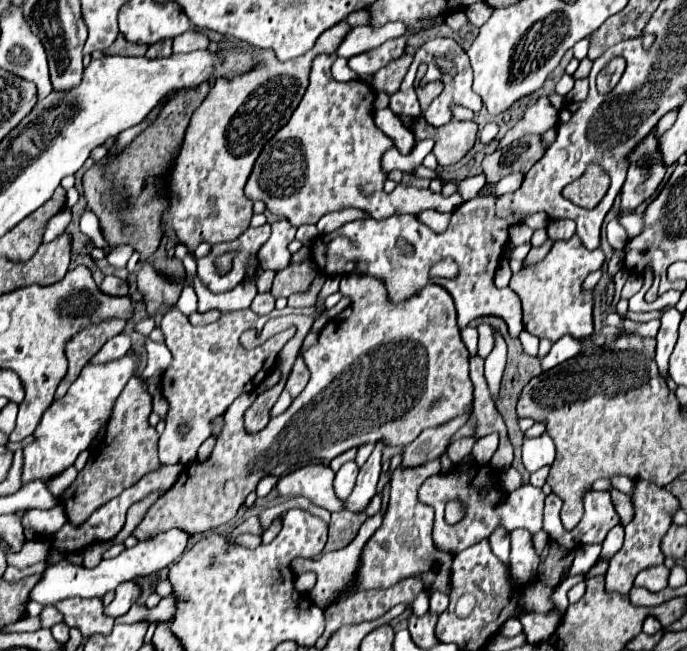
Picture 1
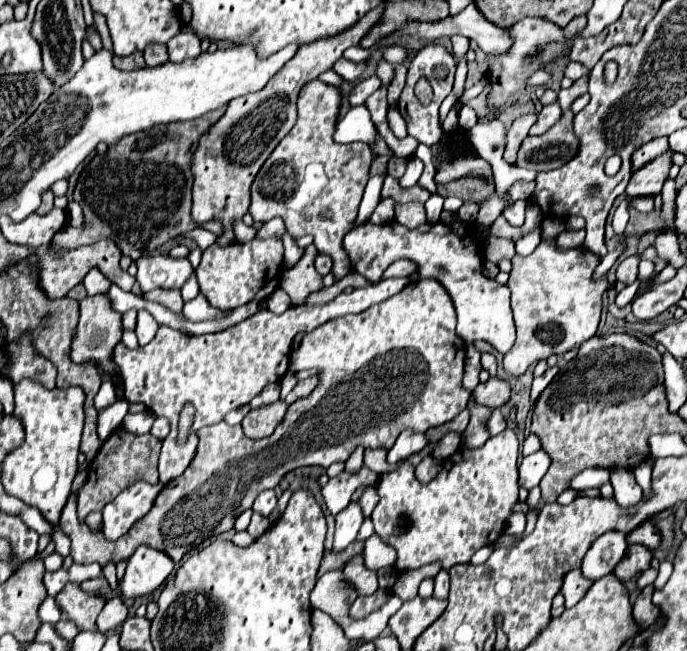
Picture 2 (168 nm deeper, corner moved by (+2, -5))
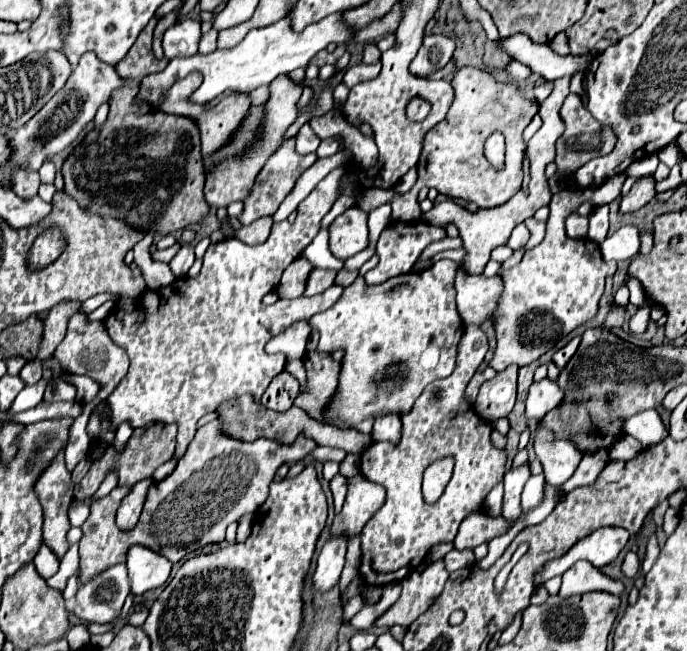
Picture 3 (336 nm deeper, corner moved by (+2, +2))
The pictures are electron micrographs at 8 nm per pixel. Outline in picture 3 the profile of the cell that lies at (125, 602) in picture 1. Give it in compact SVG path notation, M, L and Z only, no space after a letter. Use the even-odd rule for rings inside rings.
M114 565L78 589L74 613L84 623L110 623L130 593L126 565Z

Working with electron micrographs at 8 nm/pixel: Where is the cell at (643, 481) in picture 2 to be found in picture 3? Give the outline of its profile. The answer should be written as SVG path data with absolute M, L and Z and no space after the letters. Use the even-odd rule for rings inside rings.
M622 437L620 441L616 441L610 449L608 449L608 455L612 459L620 459L620 461L630 461L632 457L636 457L636 453L642 451L642 445L634 439L634 437Z

